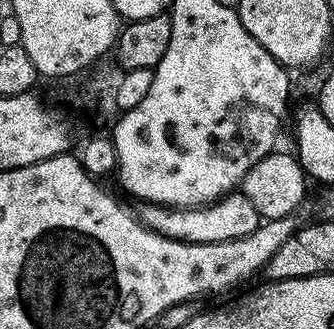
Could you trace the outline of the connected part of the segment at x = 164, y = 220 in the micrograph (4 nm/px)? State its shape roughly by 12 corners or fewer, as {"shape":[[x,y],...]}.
{"shape":[[244,190],[204,207],[142,206],[163,237],[218,243],[247,237],[263,221]]}

